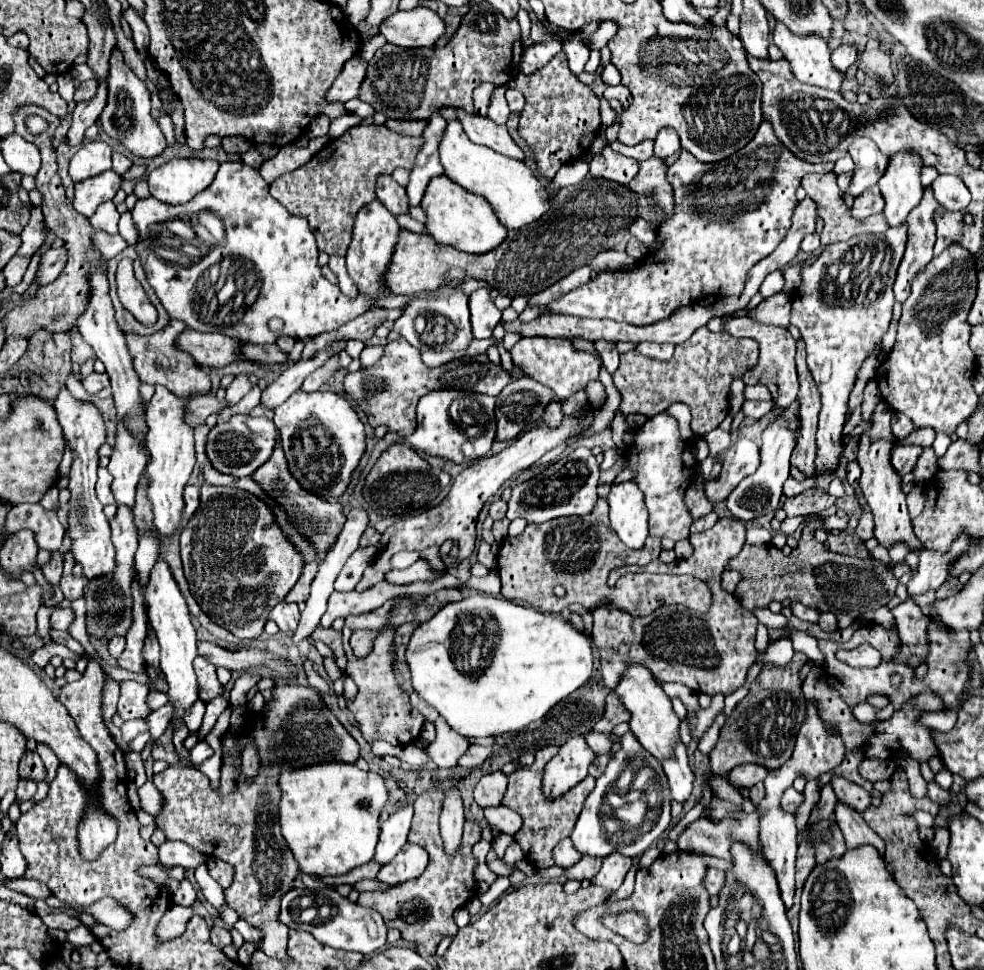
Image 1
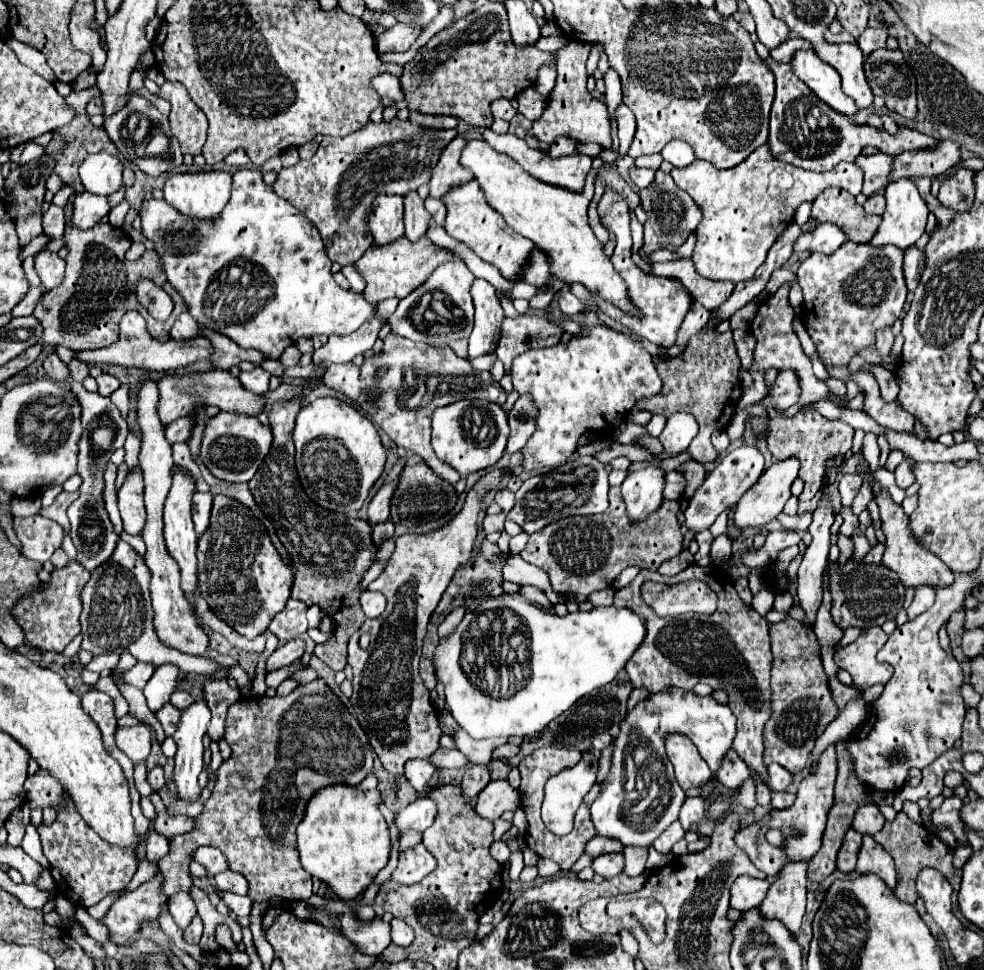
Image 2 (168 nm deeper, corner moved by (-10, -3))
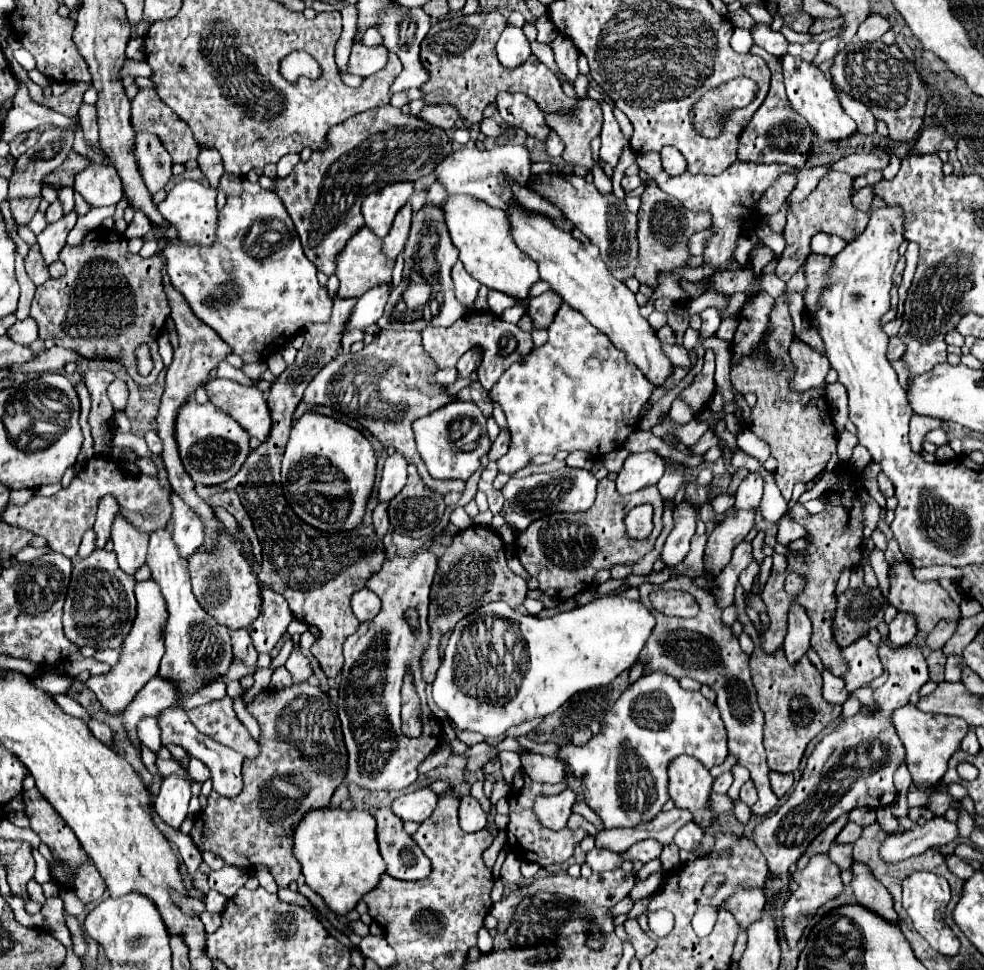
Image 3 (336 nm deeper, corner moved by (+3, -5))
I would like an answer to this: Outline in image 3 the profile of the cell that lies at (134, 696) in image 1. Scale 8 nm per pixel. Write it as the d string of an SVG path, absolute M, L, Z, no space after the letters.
M167 708L163 710L163 714L159 714L159 726L163 730L163 744L177 744L183 746L187 750L189 756L199 758L209 770L211 770L211 780L213 780L213 790L219 792L225 798L235 798L239 796L241 788L243 788L243 780L241 780L241 764L243 764L243 756L231 748L219 746L219 742L213 742L211 738L203 736L199 730L195 730L195 726L189 722L185 710L181 708Z

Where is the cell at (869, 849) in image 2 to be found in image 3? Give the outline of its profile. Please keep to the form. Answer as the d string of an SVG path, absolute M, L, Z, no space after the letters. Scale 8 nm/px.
M857 862L853 864L853 890L855 890L855 900L859 906L875 912L883 920L897 924L897 912L893 910L893 900L891 894L887 894L887 888L881 886L881 882L867 870L867 866L859 866Z

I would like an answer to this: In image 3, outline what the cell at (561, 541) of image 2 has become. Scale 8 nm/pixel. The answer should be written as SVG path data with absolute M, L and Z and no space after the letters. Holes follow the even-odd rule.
M603 478L597 484L597 498L587 512L579 512L579 514L555 512L531 522L529 528L523 530L515 540L517 558L521 566L533 578L539 580L541 592L557 600L569 600L591 586L597 570L601 568L611 570L615 564L635 564L649 550L653 550L653 544L663 528L661 516L663 516L663 498L657 486L649 486L633 494L621 496L615 490L615 482ZM645 502L653 504L655 508L653 522L657 522L657 528L653 528L653 532L645 540L631 540L625 530L625 516L631 508Z

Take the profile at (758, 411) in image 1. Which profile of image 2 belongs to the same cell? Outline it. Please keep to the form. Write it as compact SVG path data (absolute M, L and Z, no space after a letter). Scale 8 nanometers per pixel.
M780 372L772 384L770 394L762 400L762 408L768 410L786 410L796 404L796 396L800 396L800 386L796 384L796 376L792 372Z

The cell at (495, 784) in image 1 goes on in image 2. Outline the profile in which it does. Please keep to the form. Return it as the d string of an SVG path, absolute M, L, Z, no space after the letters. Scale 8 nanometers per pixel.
M492 780L478 796L474 810L486 818L496 820L506 810L516 810L520 806L520 794L514 786L508 784L508 780Z

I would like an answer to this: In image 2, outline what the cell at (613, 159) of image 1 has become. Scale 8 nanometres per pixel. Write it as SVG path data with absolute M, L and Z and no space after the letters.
M636 166L628 172L628 176L636 182L638 188L648 188L652 184L652 180L654 180L654 172L652 170L648 170L648 168L636 168Z

